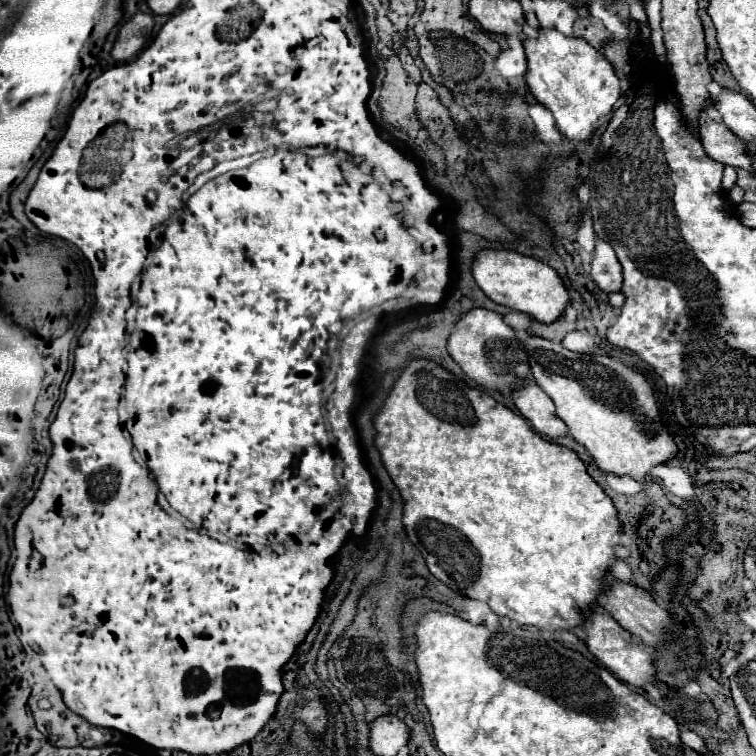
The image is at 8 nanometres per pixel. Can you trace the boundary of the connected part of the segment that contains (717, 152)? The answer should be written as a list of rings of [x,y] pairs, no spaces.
[[[707,115],[699,117],[699,141],[711,159],[723,165],[751,169],[745,147],[737,141],[737,137],[729,129],[725,129],[725,125],[709,119]]]

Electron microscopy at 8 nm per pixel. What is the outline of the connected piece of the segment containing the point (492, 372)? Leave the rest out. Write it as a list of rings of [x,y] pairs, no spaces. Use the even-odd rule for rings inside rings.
[[[469,309],[463,313],[447,339],[447,351],[449,355],[461,365],[465,375],[479,385],[485,385],[489,389],[503,389],[513,387],[517,379],[531,379],[531,371],[527,365],[527,355],[519,345],[519,339],[515,331],[503,321],[499,313],[487,311],[487,309]]]

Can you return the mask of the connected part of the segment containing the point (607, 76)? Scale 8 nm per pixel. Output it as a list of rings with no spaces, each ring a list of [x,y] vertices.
[[[539,29],[537,37],[523,37],[523,49],[527,55],[525,83],[531,91],[531,95],[553,113],[557,129],[565,137],[575,139],[575,141],[589,141],[595,121],[605,115],[611,115],[615,109],[615,103],[621,99],[619,79],[617,79],[611,63],[595,47],[591,47],[585,39],[567,37],[555,29]]]

